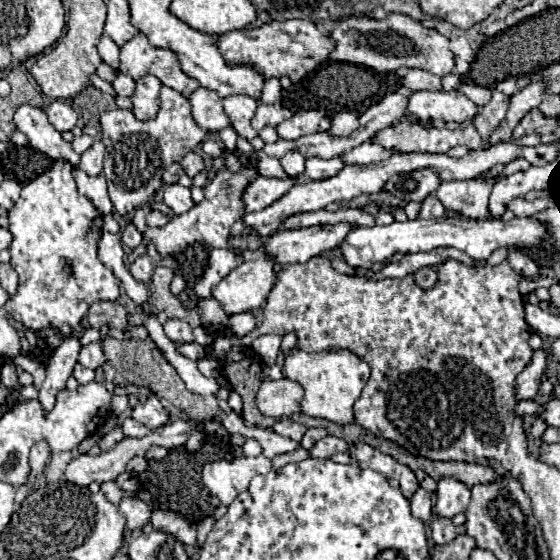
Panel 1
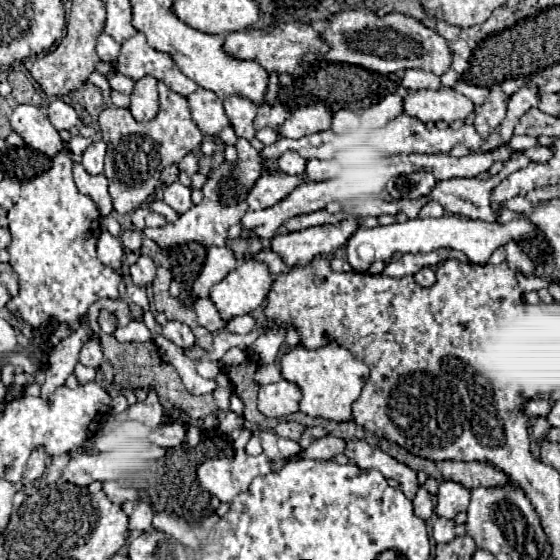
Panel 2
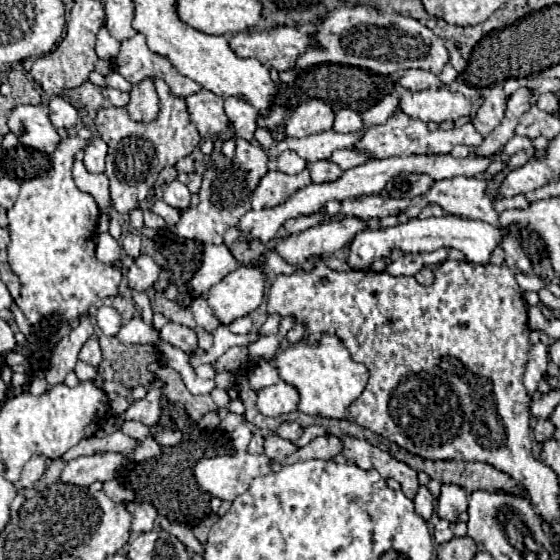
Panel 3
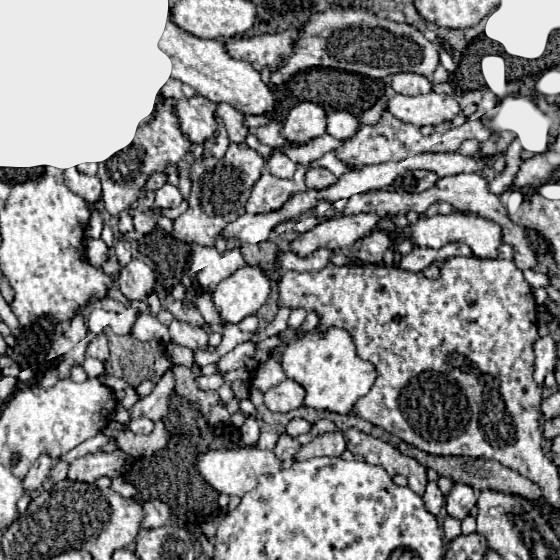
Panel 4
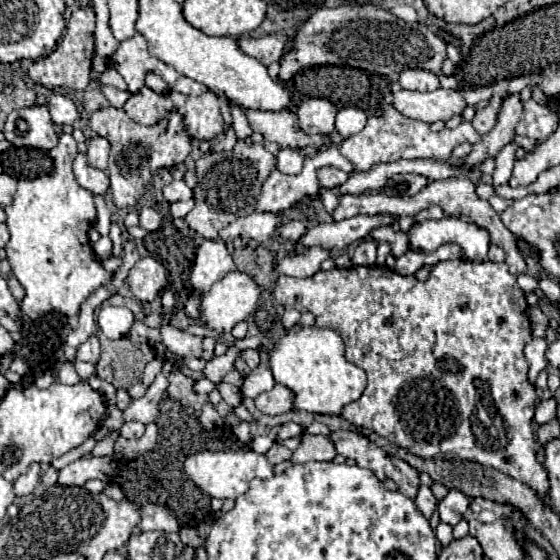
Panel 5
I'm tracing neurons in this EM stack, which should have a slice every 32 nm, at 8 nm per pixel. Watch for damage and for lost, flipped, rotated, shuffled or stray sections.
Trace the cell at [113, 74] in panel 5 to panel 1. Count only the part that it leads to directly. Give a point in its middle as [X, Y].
[124, 85]

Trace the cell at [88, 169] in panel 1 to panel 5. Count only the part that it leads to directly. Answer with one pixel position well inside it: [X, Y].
[99, 150]

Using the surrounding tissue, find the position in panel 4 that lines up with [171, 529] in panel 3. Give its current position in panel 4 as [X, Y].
[179, 525]

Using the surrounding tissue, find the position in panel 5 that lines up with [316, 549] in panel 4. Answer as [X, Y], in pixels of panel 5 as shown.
[308, 553]

